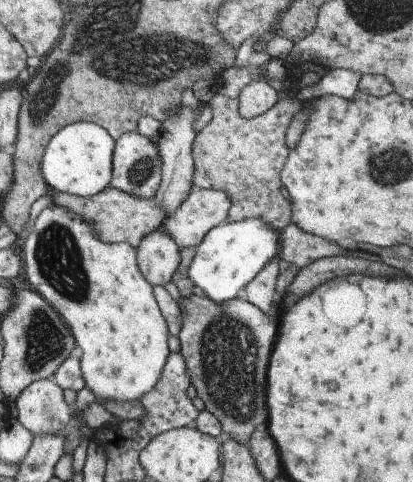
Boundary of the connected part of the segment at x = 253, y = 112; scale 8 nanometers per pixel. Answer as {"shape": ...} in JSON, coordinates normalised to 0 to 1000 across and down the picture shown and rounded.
{"shape":[[[642,166],[608,170],[593,178],[576,207],[581,232],[598,247],[634,241],[678,212],[671,187]]]}

